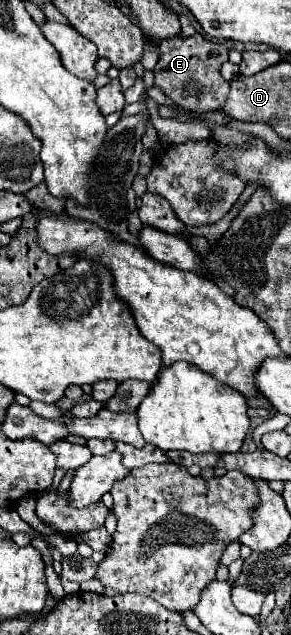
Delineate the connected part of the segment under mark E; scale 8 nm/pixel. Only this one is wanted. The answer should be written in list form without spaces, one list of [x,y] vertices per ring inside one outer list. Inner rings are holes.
[[[195,33],[191,37],[165,39],[159,45],[159,61],[155,65],[155,85],[171,97],[185,111],[205,115],[219,111],[229,95],[229,83],[221,77],[221,65],[227,61],[229,49],[225,45],[213,43],[203,35]]]

